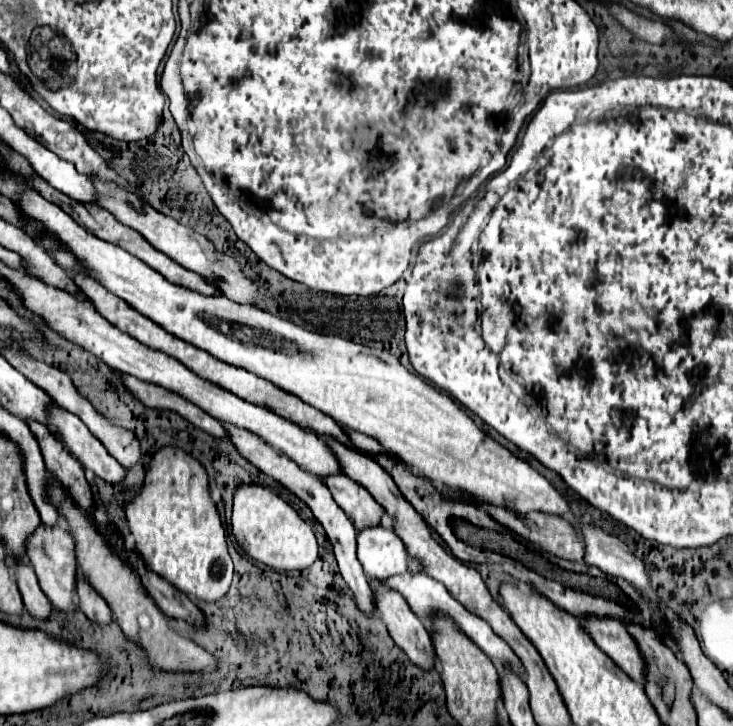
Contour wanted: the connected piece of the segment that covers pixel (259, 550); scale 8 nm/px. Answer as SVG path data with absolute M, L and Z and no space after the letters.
M256 484L240 486L234 494L232 534L250 558L256 558L276 570L304 570L310 568L318 556L318 542L310 524L304 522L298 512L272 490Z

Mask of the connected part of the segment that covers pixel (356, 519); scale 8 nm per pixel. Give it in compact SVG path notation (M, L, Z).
M332 474L320 480L322 484L326 484L336 504L346 512L346 516L358 530L380 524L384 508L370 496L364 486L358 486L344 474Z

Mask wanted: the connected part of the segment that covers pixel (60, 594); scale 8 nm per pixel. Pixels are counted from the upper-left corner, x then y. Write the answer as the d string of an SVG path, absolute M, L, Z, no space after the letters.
M40 524L40 528L28 538L26 554L30 558L30 564L34 566L40 588L48 596L52 606L64 614L74 614L78 610L78 602L76 602L78 568L76 568L76 558L74 558L74 540L70 538L70 534L60 524L52 528Z

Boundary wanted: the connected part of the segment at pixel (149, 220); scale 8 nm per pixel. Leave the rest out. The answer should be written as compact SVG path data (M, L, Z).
M94 180L94 186L96 186L96 190L102 194L102 202L100 202L100 204L102 204L106 210L110 210L118 222L122 222L122 224L126 224L126 226L138 230L156 250L164 252L166 256L170 256L170 258L172 258L174 262L178 262L180 266L186 266L186 270L194 270L196 274L202 274L204 278L214 280L214 282L222 288L222 292L224 292L226 298L230 298L230 300L234 300L234 302L238 302L238 304L248 304L248 306L258 306L258 304L260 304L260 288L256 286L256 282L250 280L250 278L242 272L240 264L238 264L232 256L228 256L228 254L216 250L216 246L214 246L206 236L194 232L194 230L188 228L188 226L182 226L182 224L176 222L174 218L166 218L164 214L158 214L158 212L152 210L152 208L146 210L144 216L138 214L138 212L134 210L134 206L128 204L128 202L134 202L134 200L136 200L134 194L128 194L126 190L118 188L118 186L112 186L112 184L108 186L108 184L96 182L96 180Z

